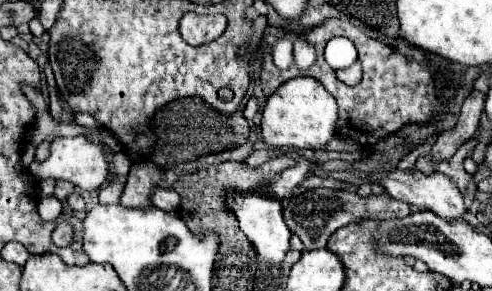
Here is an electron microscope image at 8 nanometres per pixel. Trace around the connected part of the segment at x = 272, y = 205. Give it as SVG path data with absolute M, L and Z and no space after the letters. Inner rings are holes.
M229 192L225 206L237 216L243 234L257 248L257 254L269 262L281 262L285 252L289 250L291 232L283 220L283 204L273 196L261 196L259 192Z

